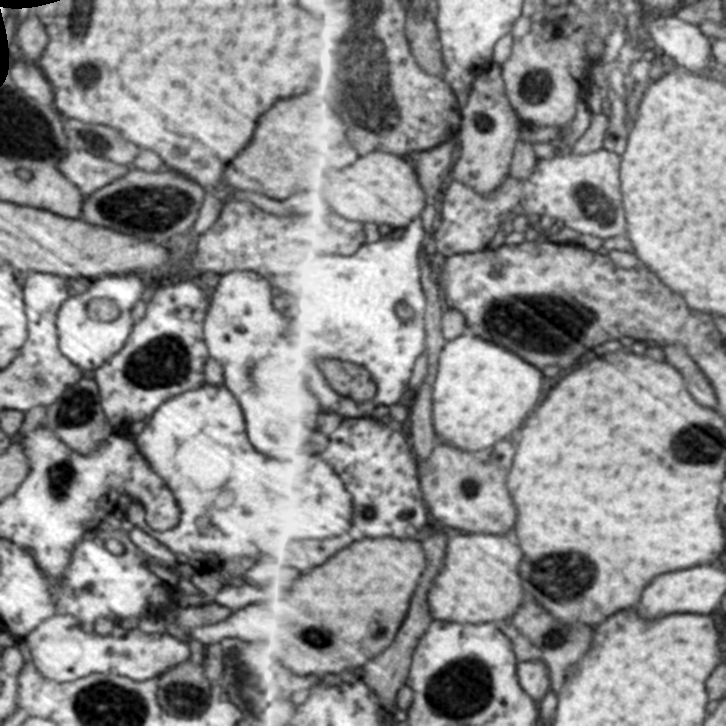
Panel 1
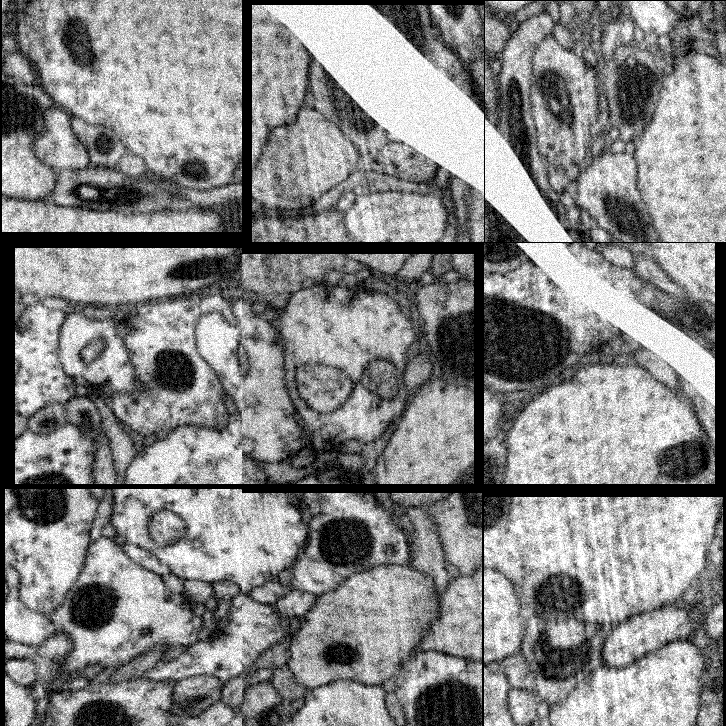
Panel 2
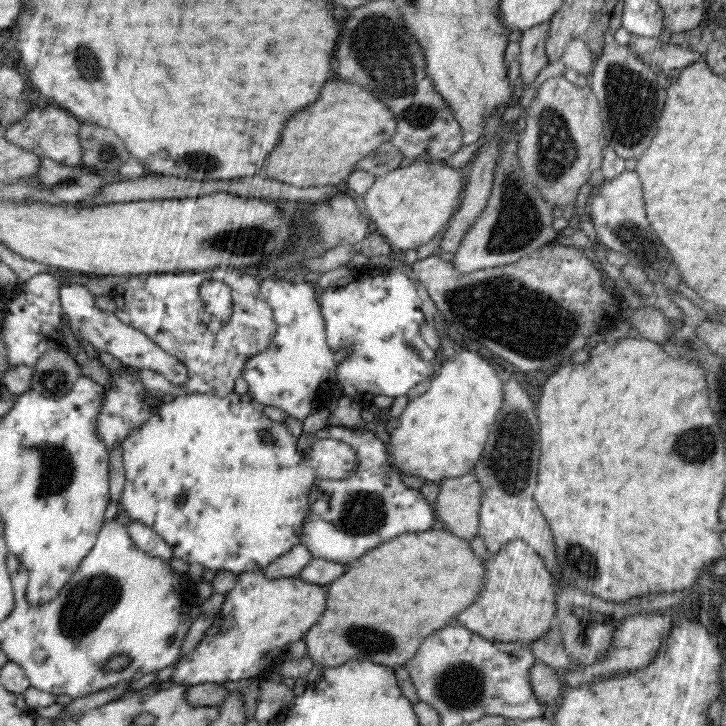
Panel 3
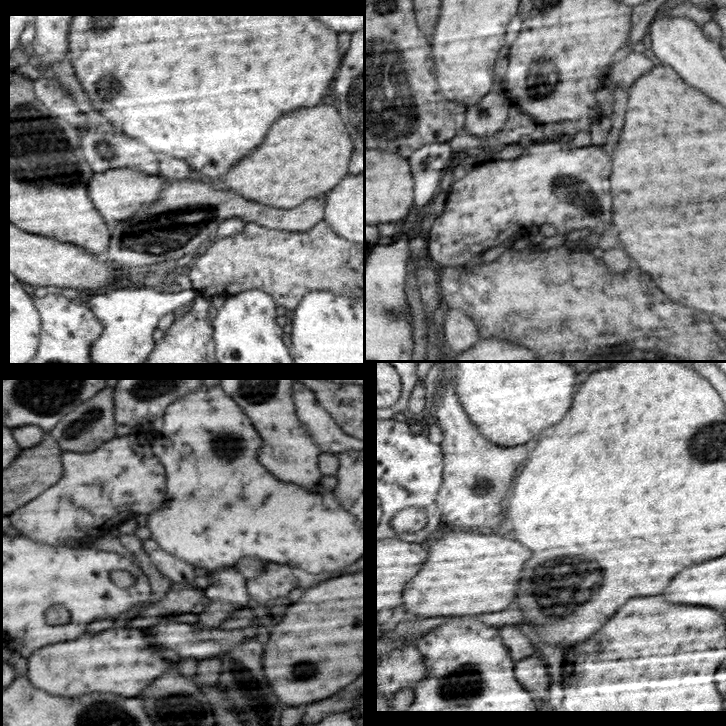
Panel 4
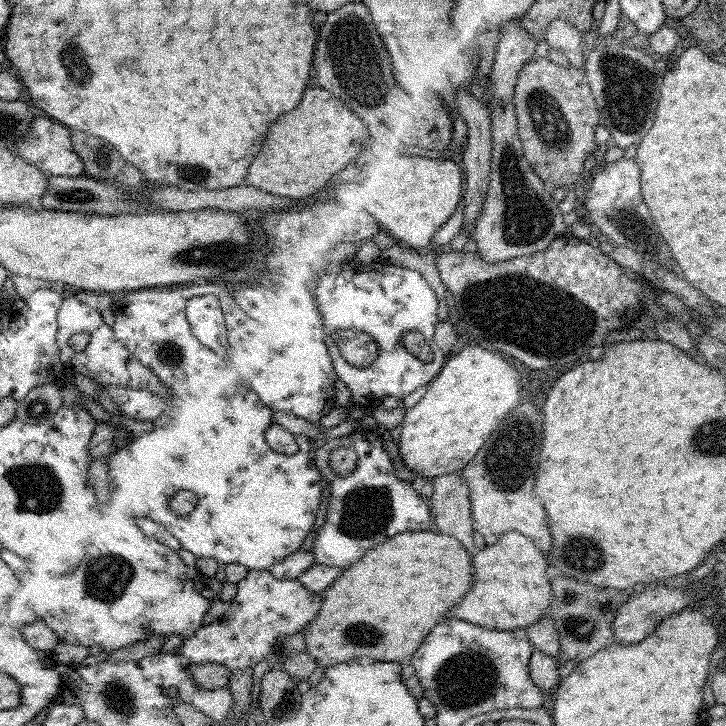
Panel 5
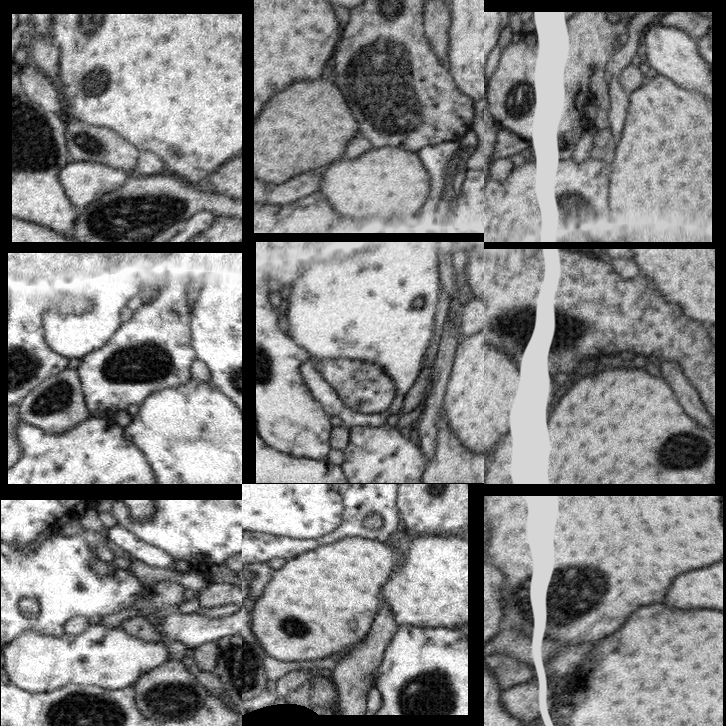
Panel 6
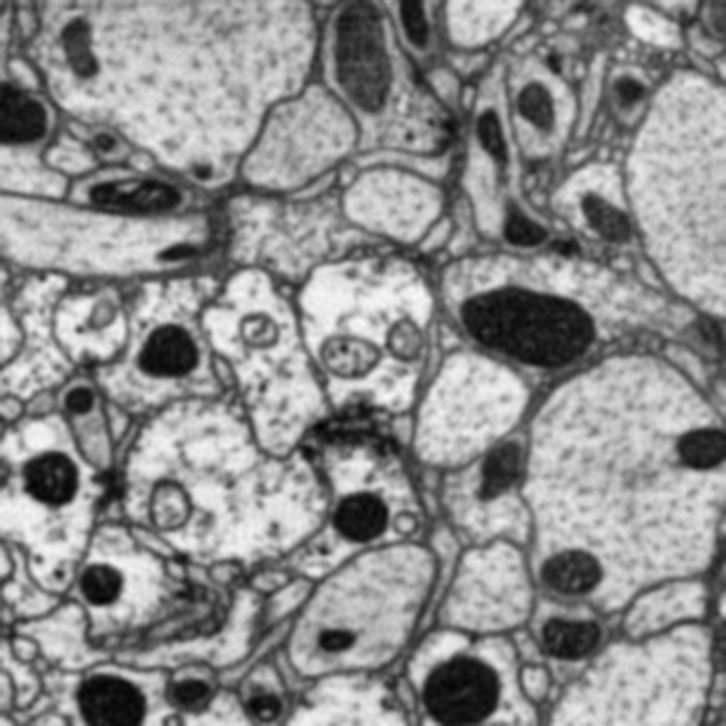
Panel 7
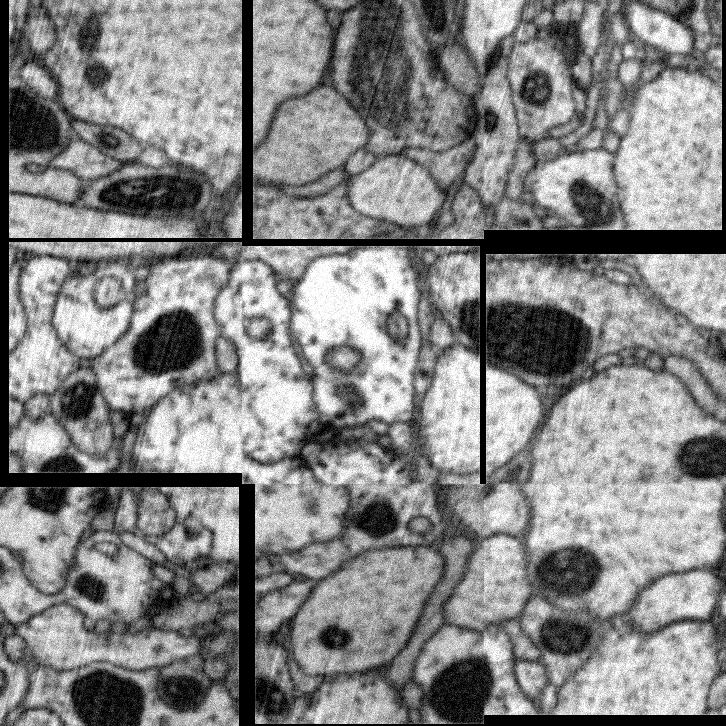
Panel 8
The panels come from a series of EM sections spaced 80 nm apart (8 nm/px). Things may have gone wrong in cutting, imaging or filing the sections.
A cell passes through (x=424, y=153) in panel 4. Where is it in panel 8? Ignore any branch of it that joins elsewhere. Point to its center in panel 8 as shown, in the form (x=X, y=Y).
(x=336, y=299)

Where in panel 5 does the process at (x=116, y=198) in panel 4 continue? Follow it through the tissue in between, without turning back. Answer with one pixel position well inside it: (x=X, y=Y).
(x=48, y=146)

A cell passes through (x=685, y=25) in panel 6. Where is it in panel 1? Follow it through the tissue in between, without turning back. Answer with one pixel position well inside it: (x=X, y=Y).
(x=709, y=8)

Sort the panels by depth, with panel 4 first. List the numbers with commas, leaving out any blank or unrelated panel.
4, 6, 1, 8, 7, 2, 5, 3

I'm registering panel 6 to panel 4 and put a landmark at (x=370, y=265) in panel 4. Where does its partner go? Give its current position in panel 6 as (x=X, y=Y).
(x=391, y=254)

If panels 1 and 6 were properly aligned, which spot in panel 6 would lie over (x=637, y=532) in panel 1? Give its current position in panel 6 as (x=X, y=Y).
(x=647, y=536)

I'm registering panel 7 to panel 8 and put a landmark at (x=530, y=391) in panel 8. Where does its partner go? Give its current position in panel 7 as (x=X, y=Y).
(x=527, y=379)

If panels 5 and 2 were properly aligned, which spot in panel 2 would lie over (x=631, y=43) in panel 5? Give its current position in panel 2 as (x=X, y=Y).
(x=635, y=40)

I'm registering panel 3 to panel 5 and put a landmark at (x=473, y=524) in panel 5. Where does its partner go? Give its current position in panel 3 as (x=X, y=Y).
(x=476, y=528)

